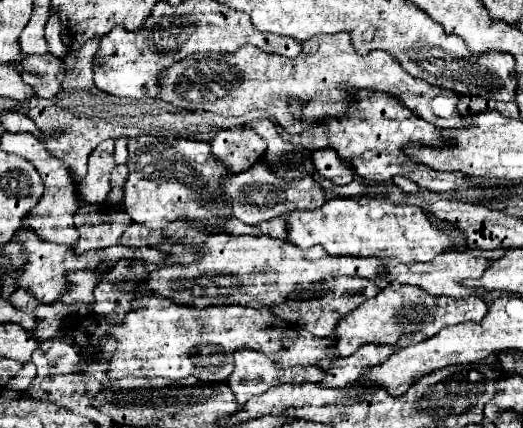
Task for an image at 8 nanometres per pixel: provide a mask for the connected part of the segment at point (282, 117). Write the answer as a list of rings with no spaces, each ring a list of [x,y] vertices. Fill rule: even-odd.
[[[344,32],[315,35],[313,38],[309,38],[302,43],[302,50],[296,59],[288,59],[288,57],[256,51],[256,61],[246,61],[246,65],[230,65],[226,61],[226,57],[218,55],[218,53],[190,55],[184,61],[174,63],[172,67],[168,67],[164,71],[164,75],[160,77],[160,83],[162,83],[162,87],[160,87],[160,95],[158,97],[162,101],[166,101],[166,103],[172,103],[178,109],[184,109],[184,111],[212,111],[212,113],[220,113],[224,117],[240,117],[240,115],[244,115],[248,111],[272,111],[278,117],[278,125],[282,125],[282,129],[286,129],[292,135],[298,135],[298,133],[314,129],[314,125],[316,125],[316,121],[320,117],[344,115],[344,111],[351,104],[351,100],[350,94],[346,90],[338,89],[340,83],[350,83],[356,89],[382,91],[382,93],[394,95],[410,111],[414,111],[420,119],[426,119],[434,127],[446,129],[446,127],[462,127],[464,125],[464,117],[456,111],[458,95],[454,91],[430,85],[424,79],[410,77],[400,67],[400,63],[392,55],[388,55],[384,51],[372,51],[368,55],[358,55],[354,51],[354,47],[352,47],[349,35]],[[290,97],[300,97],[300,99],[306,101],[306,105],[302,109],[304,117],[306,117],[304,123],[294,119],[288,113],[288,99]]]

